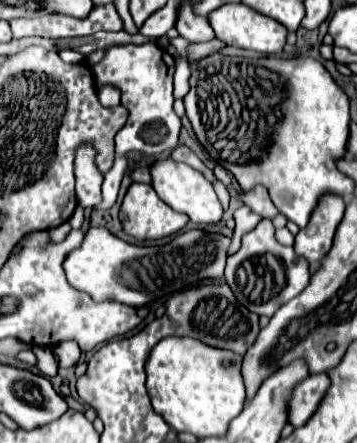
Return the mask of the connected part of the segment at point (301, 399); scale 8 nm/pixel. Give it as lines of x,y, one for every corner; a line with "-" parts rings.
310,375
306,383
298,385
298,391
294,391
294,399
290,399
290,423
294,427
306,425
306,421
320,407
320,401
324,399
328,387
330,387
328,375

